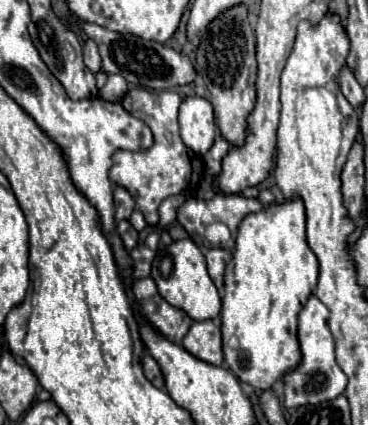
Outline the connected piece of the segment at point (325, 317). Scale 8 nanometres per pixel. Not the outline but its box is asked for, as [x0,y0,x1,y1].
[285,295,347,407]

